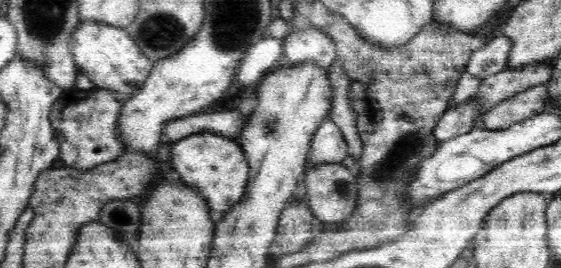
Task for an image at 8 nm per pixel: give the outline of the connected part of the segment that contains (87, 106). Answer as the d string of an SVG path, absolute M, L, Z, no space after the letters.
M102 87L63 92L52 107L50 117L55 136L60 140L59 165L85 171L127 153L127 143L123 143L123 136L119 135L119 118L123 106L133 96L125 91L103 90Z

